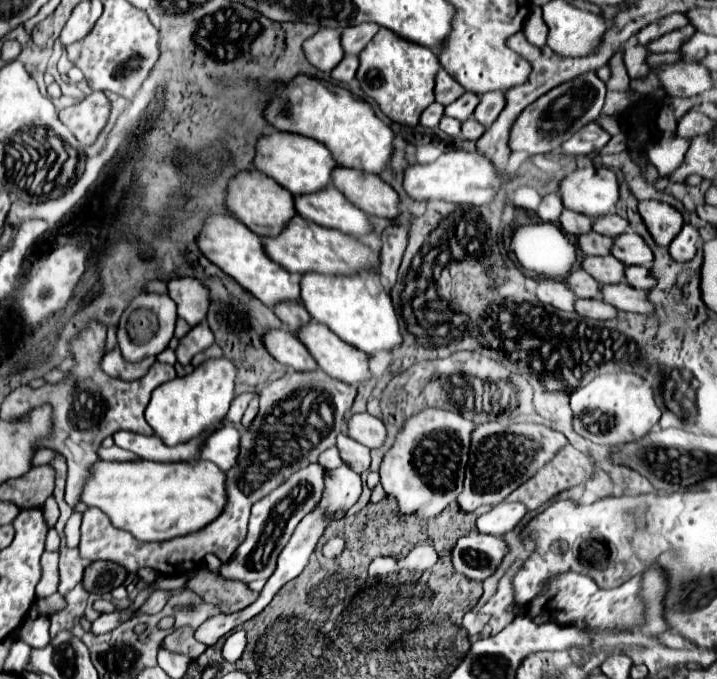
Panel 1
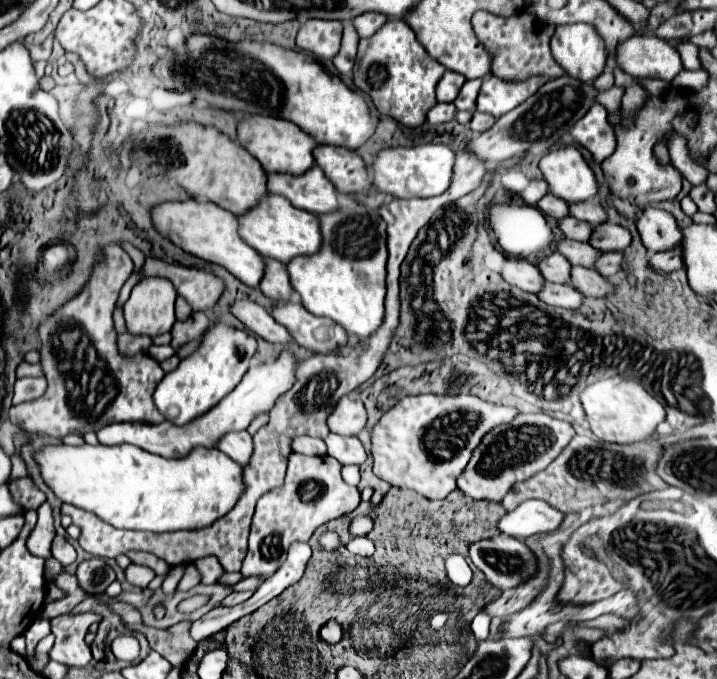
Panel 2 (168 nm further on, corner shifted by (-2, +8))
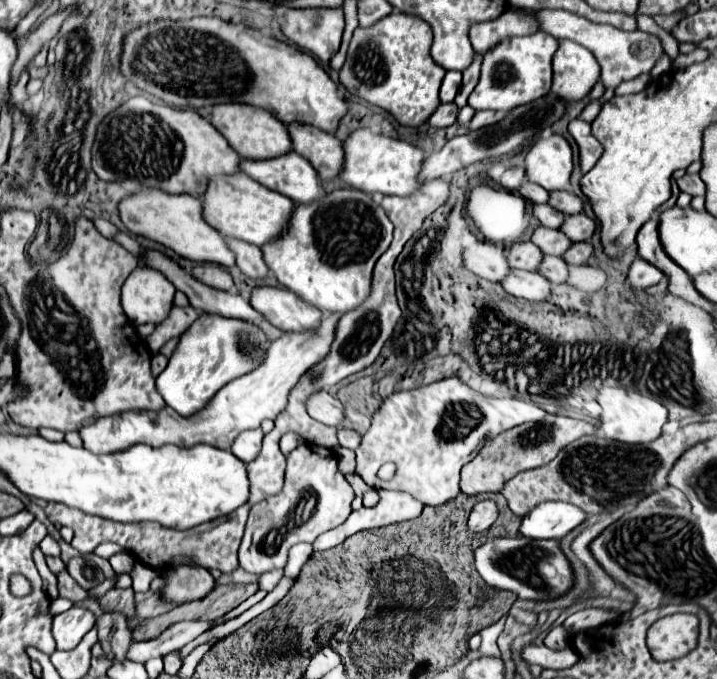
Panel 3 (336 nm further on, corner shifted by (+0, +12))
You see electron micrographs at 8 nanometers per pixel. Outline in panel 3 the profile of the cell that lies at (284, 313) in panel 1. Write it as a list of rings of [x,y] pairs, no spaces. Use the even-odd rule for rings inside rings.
[[[229,238],[227,246],[235,254],[235,264],[245,276],[257,280],[257,278],[265,278],[269,274],[269,268],[263,264],[263,254],[257,246],[247,244],[243,240],[235,240],[235,238]]]

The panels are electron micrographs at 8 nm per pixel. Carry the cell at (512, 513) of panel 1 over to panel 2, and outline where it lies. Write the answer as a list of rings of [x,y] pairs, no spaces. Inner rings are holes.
[[[525,500],[515,510],[509,510],[499,518],[497,528],[513,538],[527,538],[541,532],[551,532],[559,526],[563,514],[541,500]]]

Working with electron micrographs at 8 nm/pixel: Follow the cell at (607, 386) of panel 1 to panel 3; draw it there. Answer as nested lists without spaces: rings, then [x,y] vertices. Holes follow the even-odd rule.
[[[601,388],[597,394],[597,402],[601,404],[601,424],[599,428],[609,440],[617,440],[623,444],[647,444],[659,438],[663,424],[667,422],[667,408],[653,400],[647,398],[635,390],[625,390],[625,388]]]

